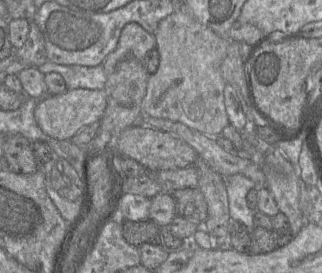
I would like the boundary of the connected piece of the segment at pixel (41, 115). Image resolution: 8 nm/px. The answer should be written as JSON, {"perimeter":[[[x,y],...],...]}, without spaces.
{"perimeter":[[[74,89],[41,99],[35,109],[35,119],[48,136],[57,140],[69,140],[84,127],[99,122],[106,107],[107,93],[105,89]]]}

